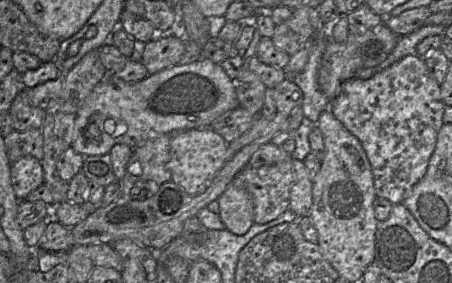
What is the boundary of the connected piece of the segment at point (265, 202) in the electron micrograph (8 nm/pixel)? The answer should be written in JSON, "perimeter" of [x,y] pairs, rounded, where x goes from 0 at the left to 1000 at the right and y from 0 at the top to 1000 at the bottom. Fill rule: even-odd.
{"perimeter":[[[639,548],[604,587],[573,597],[546,587],[511,647],[549,675],[562,728],[562,788],[580,795],[639,739],[648,636],[648,558]]]}

